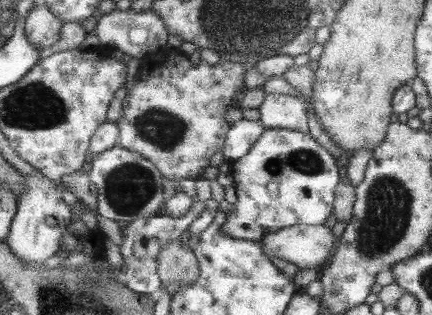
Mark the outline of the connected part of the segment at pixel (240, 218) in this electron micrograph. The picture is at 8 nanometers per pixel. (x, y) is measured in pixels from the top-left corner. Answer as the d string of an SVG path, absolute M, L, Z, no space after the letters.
M267 129L243 158L231 162L233 187L238 197L234 211L224 226L226 235L259 242L268 230L281 230L295 225L321 226L334 215L336 190L343 174L331 152L327 152L311 134L300 130Z

